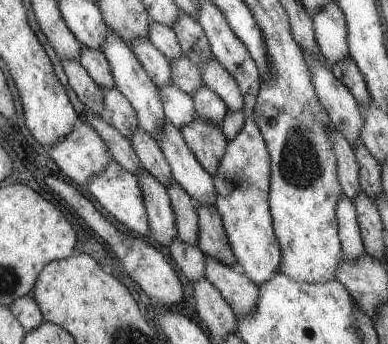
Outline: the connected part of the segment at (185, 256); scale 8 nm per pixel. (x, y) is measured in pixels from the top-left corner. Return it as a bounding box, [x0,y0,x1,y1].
[167,238,206,283]

